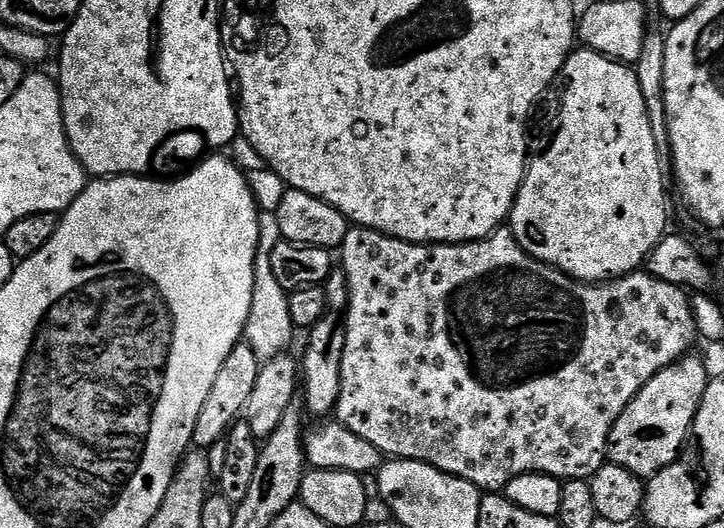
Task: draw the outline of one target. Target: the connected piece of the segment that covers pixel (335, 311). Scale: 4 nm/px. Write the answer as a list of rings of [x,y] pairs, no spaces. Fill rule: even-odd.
[[[333,267],[332,275],[324,281],[322,287],[328,299],[327,311],[321,316],[317,324],[313,324],[311,328],[307,329],[308,345],[304,348],[304,360],[302,356],[302,400],[304,396],[305,404],[303,407],[309,417],[316,416],[312,418],[331,417],[335,413],[338,394],[342,388],[342,354],[346,346],[344,325],[346,323],[345,313],[348,311],[348,279],[344,277],[343,267]]]

